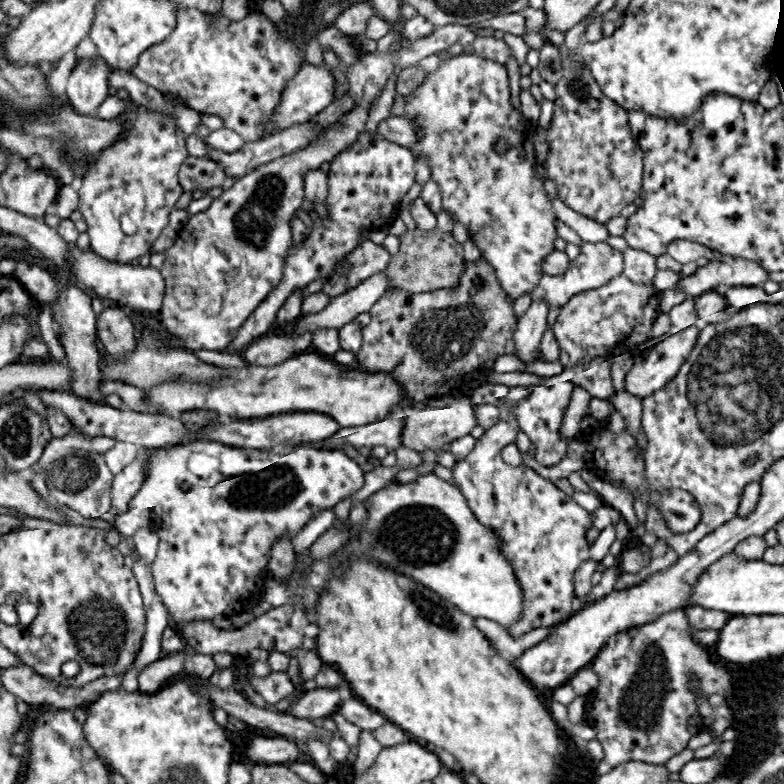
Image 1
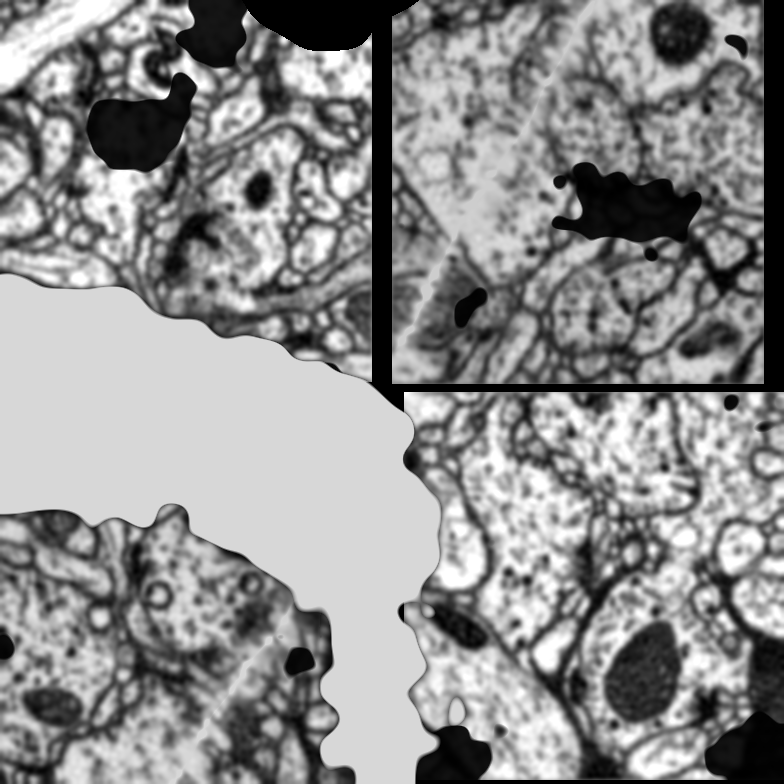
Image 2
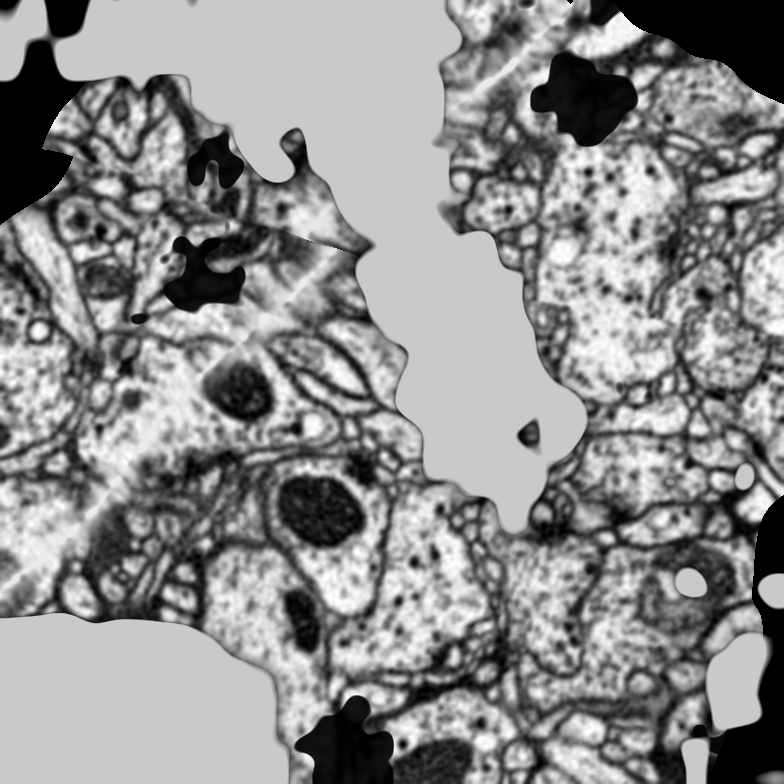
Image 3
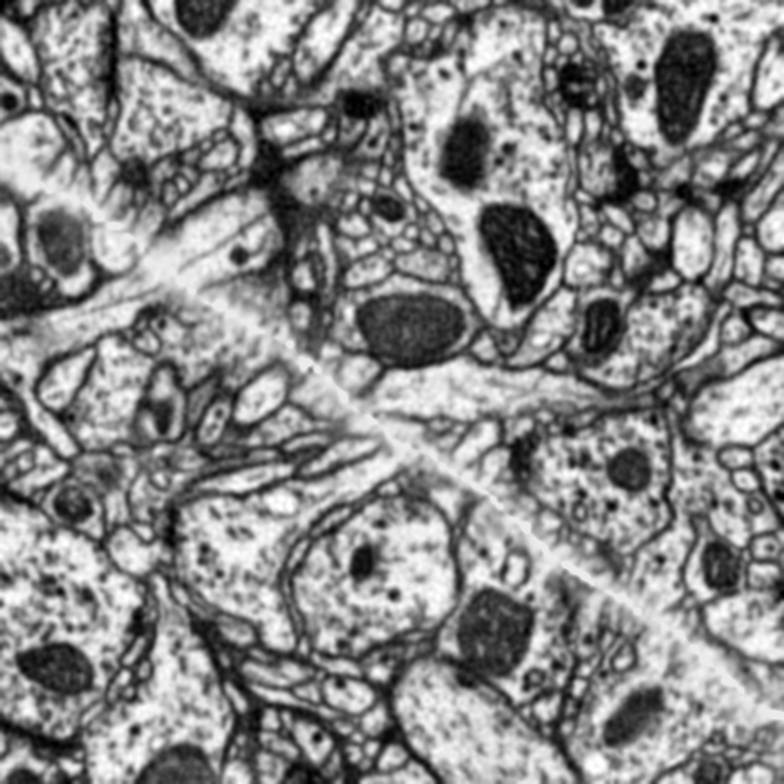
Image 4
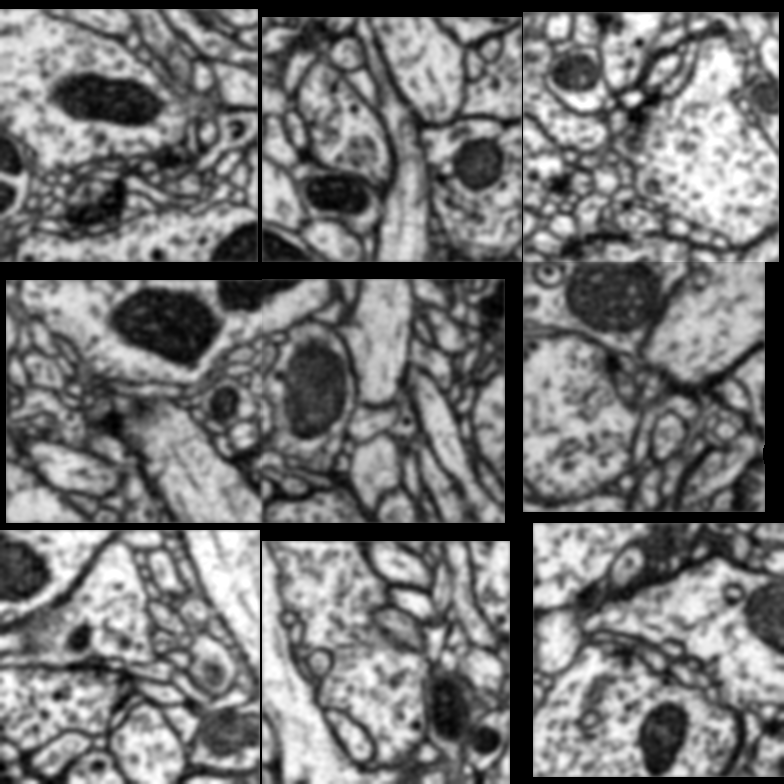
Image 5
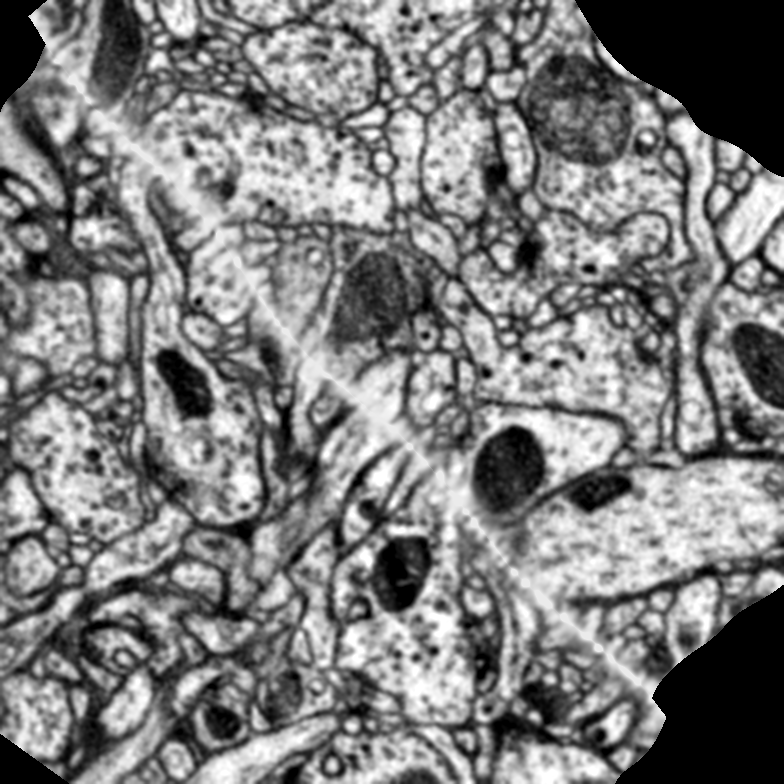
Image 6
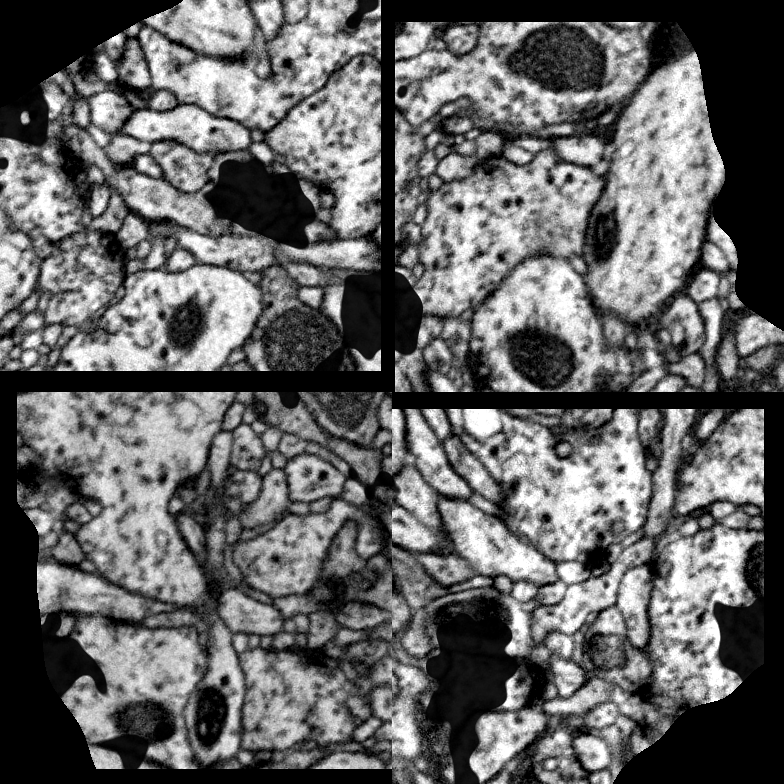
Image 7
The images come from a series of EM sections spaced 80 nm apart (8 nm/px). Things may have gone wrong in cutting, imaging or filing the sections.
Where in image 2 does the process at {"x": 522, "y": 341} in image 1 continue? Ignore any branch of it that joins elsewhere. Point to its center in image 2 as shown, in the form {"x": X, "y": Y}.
{"x": 519, "y": 336}

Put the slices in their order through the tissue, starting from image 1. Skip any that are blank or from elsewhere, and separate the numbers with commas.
1, 6, 3, 2, 7, 4, 5

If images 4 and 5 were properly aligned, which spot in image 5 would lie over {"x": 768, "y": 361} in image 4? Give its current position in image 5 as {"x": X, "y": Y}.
{"x": 373, "y": 23}

